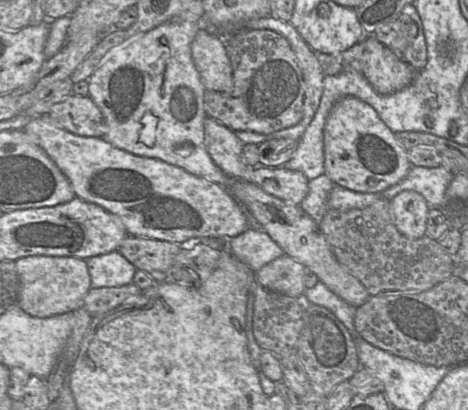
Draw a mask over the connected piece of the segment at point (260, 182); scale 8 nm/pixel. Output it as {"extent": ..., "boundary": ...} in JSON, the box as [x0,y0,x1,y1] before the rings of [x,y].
{"extent":[251,166,308,205],"boundary":[[[282,166],[252,168],[251,182],[268,194],[294,205],[300,205],[308,193],[306,176]]]}

